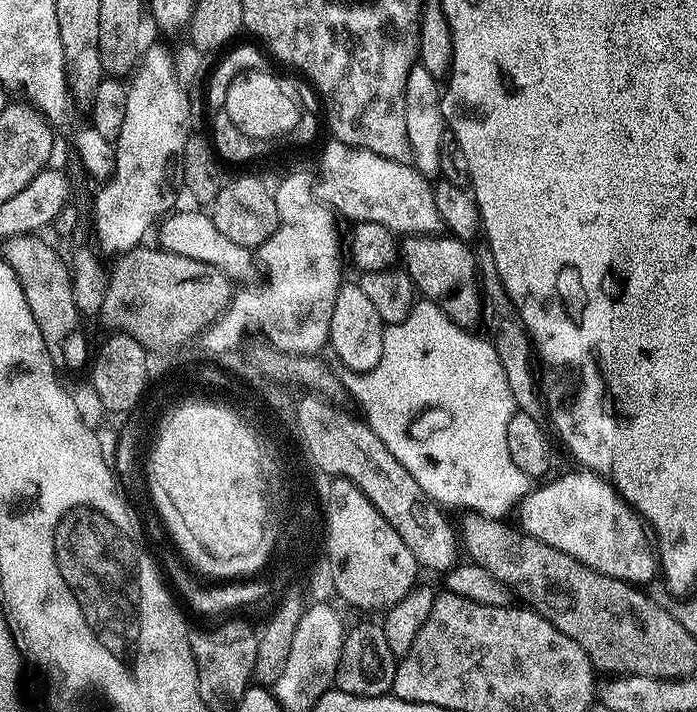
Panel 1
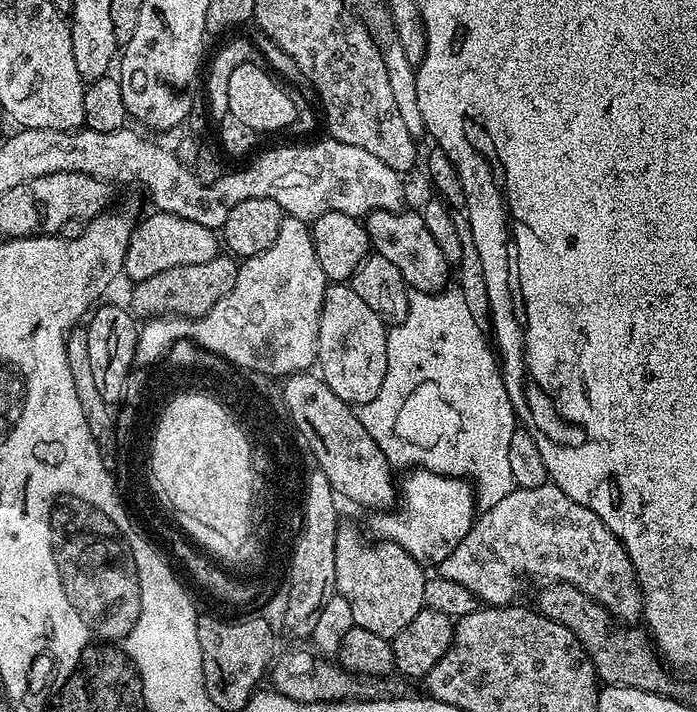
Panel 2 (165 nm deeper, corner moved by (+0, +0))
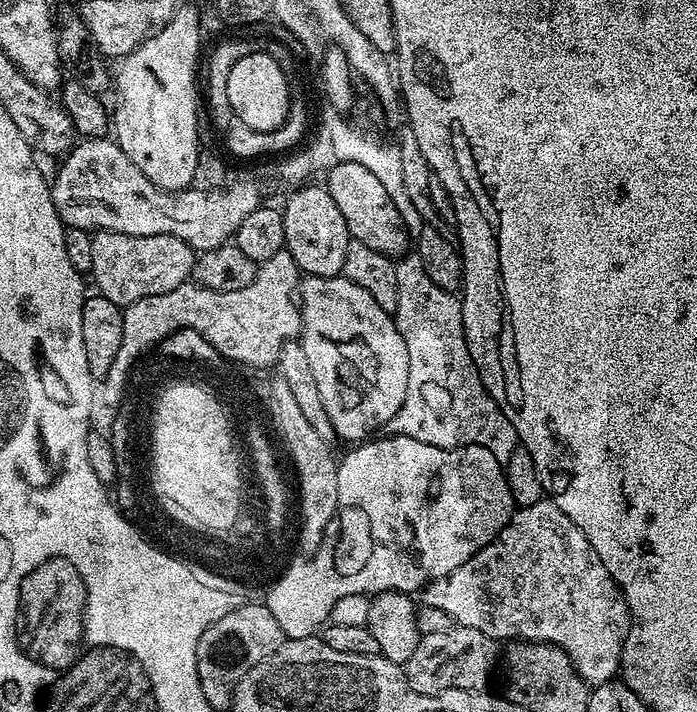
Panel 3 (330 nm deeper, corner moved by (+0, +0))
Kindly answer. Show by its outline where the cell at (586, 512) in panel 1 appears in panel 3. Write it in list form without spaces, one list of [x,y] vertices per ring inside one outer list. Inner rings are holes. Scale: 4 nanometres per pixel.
[[[547,498],[534,502],[534,506],[516,508],[512,513],[512,517],[504,525],[504,529],[485,548],[478,550],[466,562],[462,562],[462,566],[454,569],[449,576],[428,581],[422,589],[422,603],[426,606],[434,606],[435,609],[448,614],[453,625],[469,628],[470,630],[482,630],[482,634],[486,634],[491,640],[497,642],[553,644],[554,647],[560,648],[567,654],[572,665],[578,670],[578,674],[589,686],[604,684],[617,679],[620,671],[620,655],[628,637],[628,628],[632,625],[632,617],[628,614],[628,604],[624,600],[624,595],[614,582],[614,578],[606,570],[602,558],[598,558],[598,554],[594,554],[586,534],[582,534],[582,530],[578,530],[578,526],[574,526],[574,522],[570,522],[570,518],[566,518],[566,514],[562,514],[562,510],[558,510],[556,503]]]

